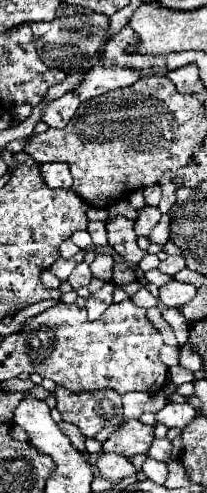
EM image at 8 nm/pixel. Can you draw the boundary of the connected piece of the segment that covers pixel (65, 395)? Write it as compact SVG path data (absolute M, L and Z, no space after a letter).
M57 387L55 397L63 421L77 425L85 437L95 437L103 427L121 423L121 395L113 389L73 393Z

